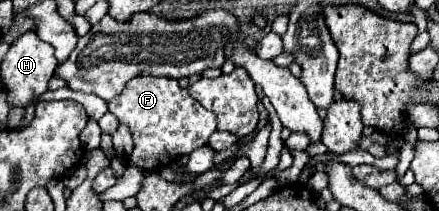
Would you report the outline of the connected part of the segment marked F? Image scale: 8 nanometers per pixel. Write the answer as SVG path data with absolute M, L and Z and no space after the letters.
M135 77L131 79L123 93L109 101L109 111L127 125L135 149L129 155L127 163L141 167L143 171L155 171L167 167L183 155L189 155L193 149L205 145L211 133L217 129L217 121L209 109L199 101L193 101L187 89L181 89L177 79L171 77Z

